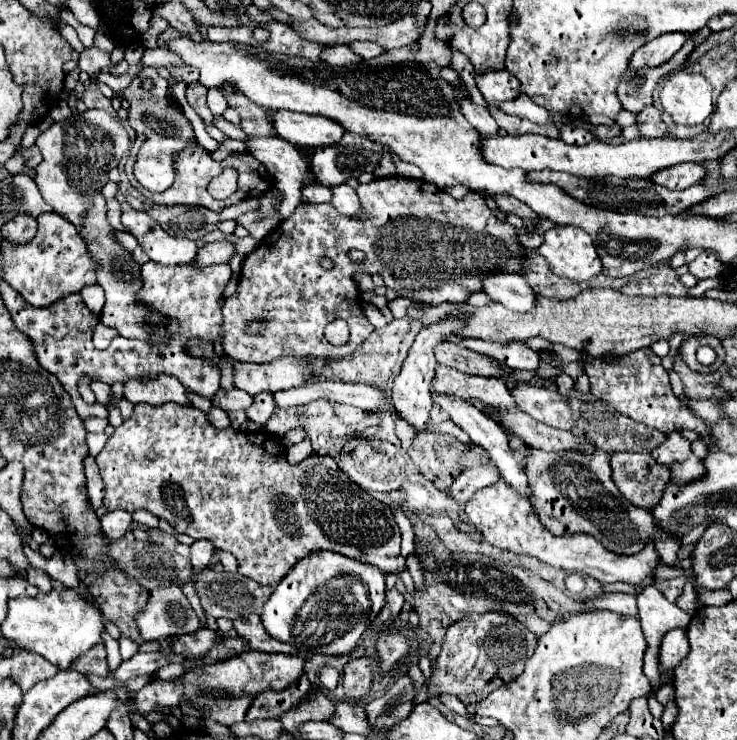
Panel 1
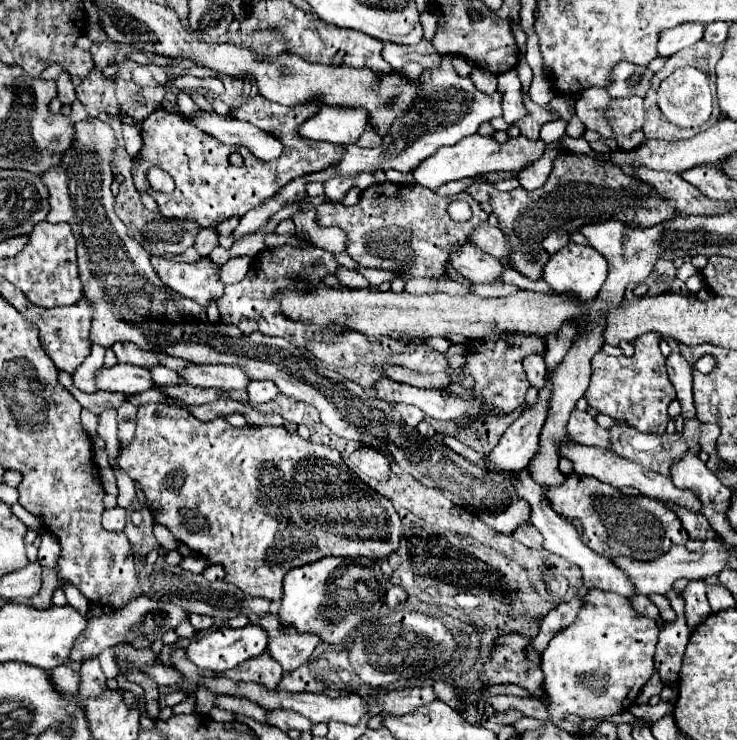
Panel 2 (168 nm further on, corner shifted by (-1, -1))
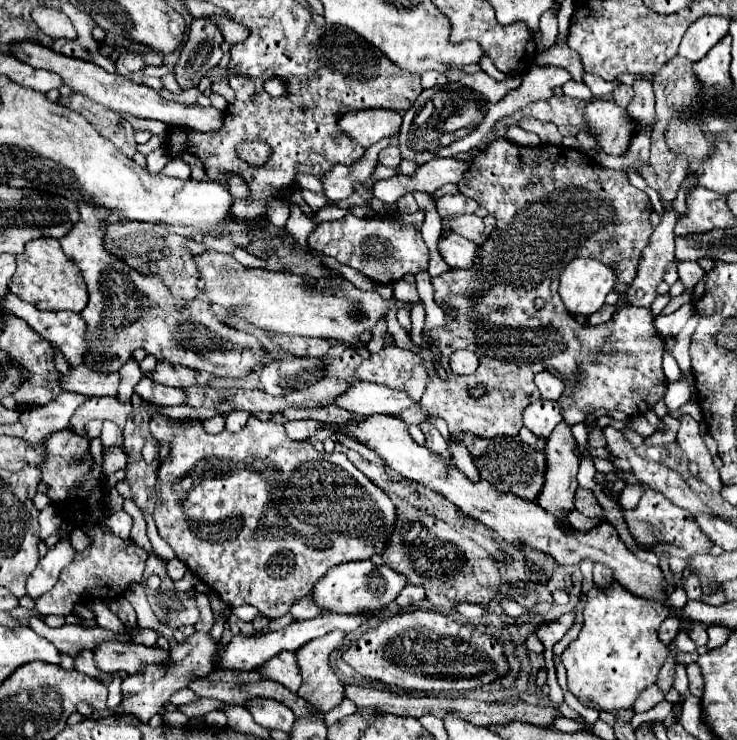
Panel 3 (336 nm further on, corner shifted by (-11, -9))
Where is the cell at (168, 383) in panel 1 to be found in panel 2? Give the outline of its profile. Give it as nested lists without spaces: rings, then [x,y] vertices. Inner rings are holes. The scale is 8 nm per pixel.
[[[117,363],[113,367],[101,367],[95,373],[97,389],[101,391],[121,391],[121,393],[143,393],[153,387],[149,371],[131,363]]]

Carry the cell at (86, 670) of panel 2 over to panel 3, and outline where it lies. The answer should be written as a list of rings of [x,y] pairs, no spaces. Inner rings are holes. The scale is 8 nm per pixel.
[[[81,651],[77,657],[75,657],[75,669],[83,675],[89,675],[89,677],[95,677],[99,681],[105,679],[105,673],[99,671],[99,667],[95,665],[93,661],[93,651]]]

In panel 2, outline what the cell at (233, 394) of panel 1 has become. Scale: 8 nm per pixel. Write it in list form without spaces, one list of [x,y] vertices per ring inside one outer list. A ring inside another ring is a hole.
[[[179,383],[179,385],[153,385],[157,389],[161,389],[165,395],[181,401],[181,403],[191,403],[191,405],[201,405],[201,403],[209,403],[219,399],[219,391],[217,389],[199,389],[187,383]]]

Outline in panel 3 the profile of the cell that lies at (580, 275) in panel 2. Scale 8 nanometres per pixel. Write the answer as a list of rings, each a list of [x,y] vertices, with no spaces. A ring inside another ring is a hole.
[[[573,259],[559,279],[559,295],[571,315],[591,315],[603,307],[607,293],[617,285],[613,269],[597,259]]]

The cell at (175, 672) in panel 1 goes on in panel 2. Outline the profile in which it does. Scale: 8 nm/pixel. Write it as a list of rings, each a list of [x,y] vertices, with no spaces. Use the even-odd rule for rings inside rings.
[[[265,651],[263,655],[259,655],[257,659],[249,659],[233,669],[229,669],[227,673],[221,673],[225,677],[231,679],[241,679],[241,681],[257,681],[263,683],[265,687],[277,687],[283,675],[283,667]]]

